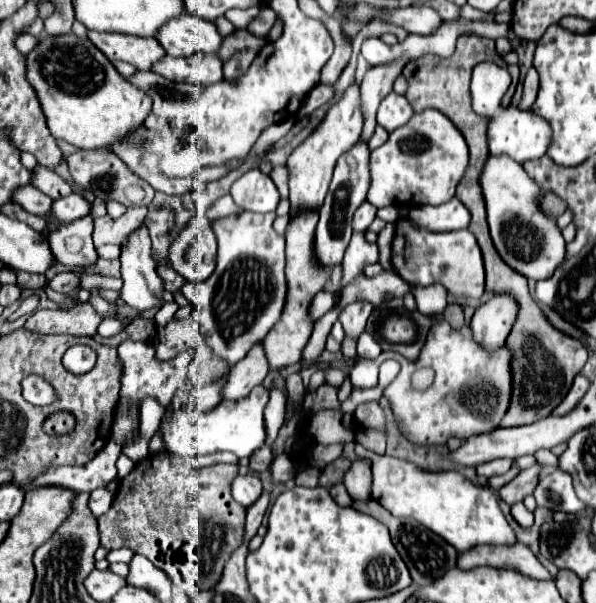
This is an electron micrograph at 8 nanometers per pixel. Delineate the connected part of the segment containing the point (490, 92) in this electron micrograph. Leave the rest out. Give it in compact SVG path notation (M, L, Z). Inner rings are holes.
M479 63L473 69L473 79L471 79L471 105L473 111L489 121L487 129L487 141L489 141L489 151L491 155L509 155L511 159L537 159L543 157L549 149L549 139L551 139L551 127L547 119L541 119L532 110L521 110L518 107L501 106L501 97L511 84L509 73L495 65L495 63Z

